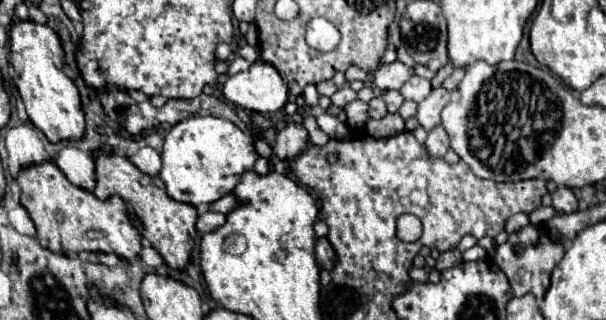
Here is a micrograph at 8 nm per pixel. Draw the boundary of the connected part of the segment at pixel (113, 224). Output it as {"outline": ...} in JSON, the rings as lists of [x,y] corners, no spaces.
{"outline":[[[55,162],[31,164],[21,168],[17,176],[21,186],[21,204],[29,212],[41,246],[59,254],[67,252],[111,252],[125,260],[135,260],[141,250],[141,234],[131,224],[121,198],[99,200],[89,190],[71,184]]]}

